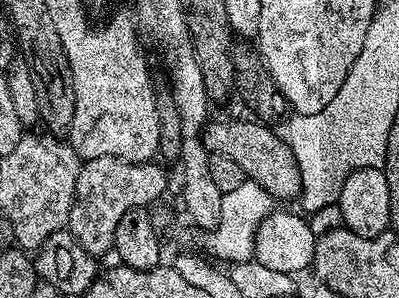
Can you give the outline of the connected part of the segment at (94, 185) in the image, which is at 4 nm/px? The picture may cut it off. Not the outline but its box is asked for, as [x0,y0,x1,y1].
[67,155,168,257]

